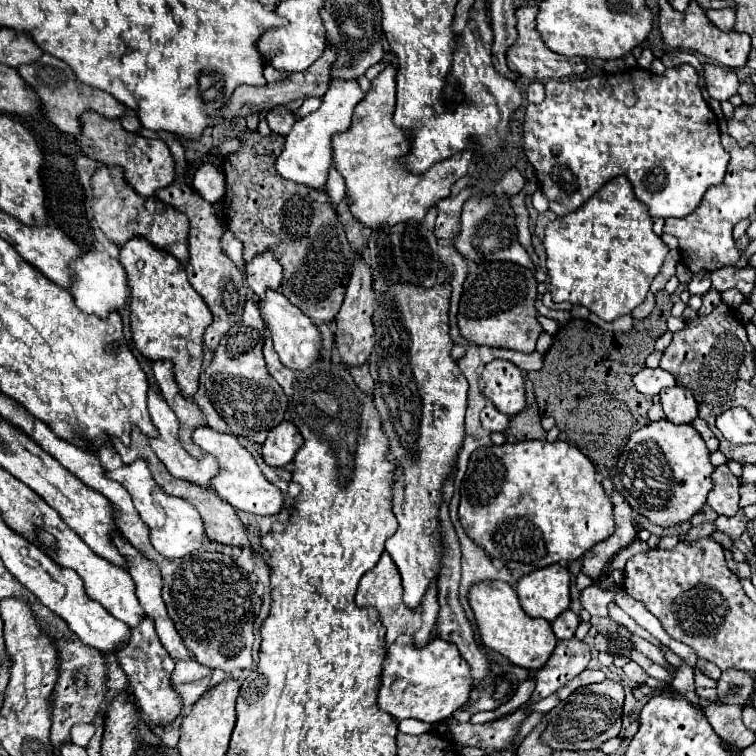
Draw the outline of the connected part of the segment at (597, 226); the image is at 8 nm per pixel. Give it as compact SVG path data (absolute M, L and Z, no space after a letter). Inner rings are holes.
M624 175L610 179L576 211L550 221L546 225L544 247L548 255L546 267L554 301L584 305L604 321L614 321L616 317L632 313L646 299L650 283L658 275L658 269L670 251L668 245L662 243L662 239L652 231L652 225L654 221L648 207L634 197L632 185Z

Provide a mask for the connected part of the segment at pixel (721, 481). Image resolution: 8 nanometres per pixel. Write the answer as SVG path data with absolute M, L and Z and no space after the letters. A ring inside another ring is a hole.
M728 465L716 467L714 475L714 487L708 495L708 505L718 513L726 517L734 517L740 509L740 479L728 469Z

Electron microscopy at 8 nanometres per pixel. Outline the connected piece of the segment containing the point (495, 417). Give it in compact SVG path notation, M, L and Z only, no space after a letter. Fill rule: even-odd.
M486 401L486 407L482 409L480 419L482 419L482 427L490 433L504 431L508 427L508 417L504 413L500 413L490 401Z

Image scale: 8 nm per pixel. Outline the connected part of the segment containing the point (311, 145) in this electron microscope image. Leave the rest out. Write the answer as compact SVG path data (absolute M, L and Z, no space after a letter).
M334 79L326 91L326 95L322 97L322 105L318 111L306 115L304 119L298 119L292 127L292 131L286 135L286 143L284 149L280 153L280 157L276 159L276 171L294 181L294 183L302 183L310 189L322 189L332 165L332 147L330 147L330 139L334 133L346 131L350 127L352 121L352 111L354 107L364 99L364 93L360 91L356 81L338 81Z

